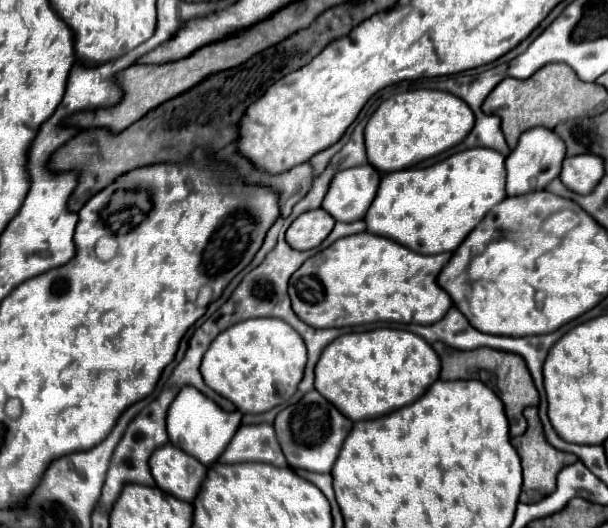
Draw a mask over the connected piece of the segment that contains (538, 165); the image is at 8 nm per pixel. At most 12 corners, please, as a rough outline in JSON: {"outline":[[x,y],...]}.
{"outline":[[552,129],[524,131],[506,157],[506,193],[544,189],[566,145]]}

